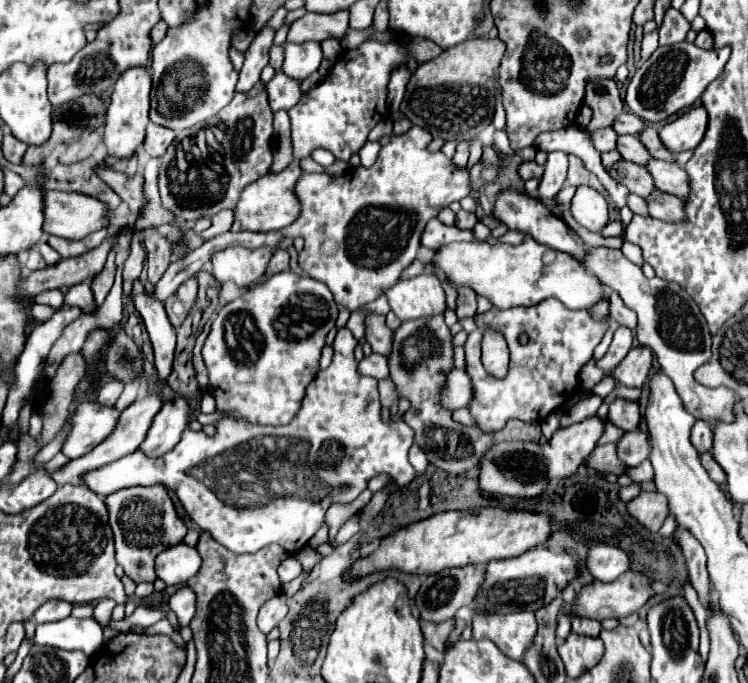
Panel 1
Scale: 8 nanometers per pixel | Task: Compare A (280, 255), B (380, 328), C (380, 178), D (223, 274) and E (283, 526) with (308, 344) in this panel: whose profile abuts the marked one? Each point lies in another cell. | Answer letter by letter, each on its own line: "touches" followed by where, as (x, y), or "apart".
A: touches (278, 272)
B: apart
C: touches (323, 285)
D: touches (253, 284)
E: touches (277, 425)

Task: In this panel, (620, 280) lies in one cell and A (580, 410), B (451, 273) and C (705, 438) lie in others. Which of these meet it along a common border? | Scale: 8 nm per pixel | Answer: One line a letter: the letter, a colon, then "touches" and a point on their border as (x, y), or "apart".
A: apart
B: touches (596, 277)
C: touches (703, 420)

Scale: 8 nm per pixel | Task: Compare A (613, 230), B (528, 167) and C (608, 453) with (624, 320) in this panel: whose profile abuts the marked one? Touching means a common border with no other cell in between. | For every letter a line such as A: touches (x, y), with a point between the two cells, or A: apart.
A: apart
B: apart
C: apart

